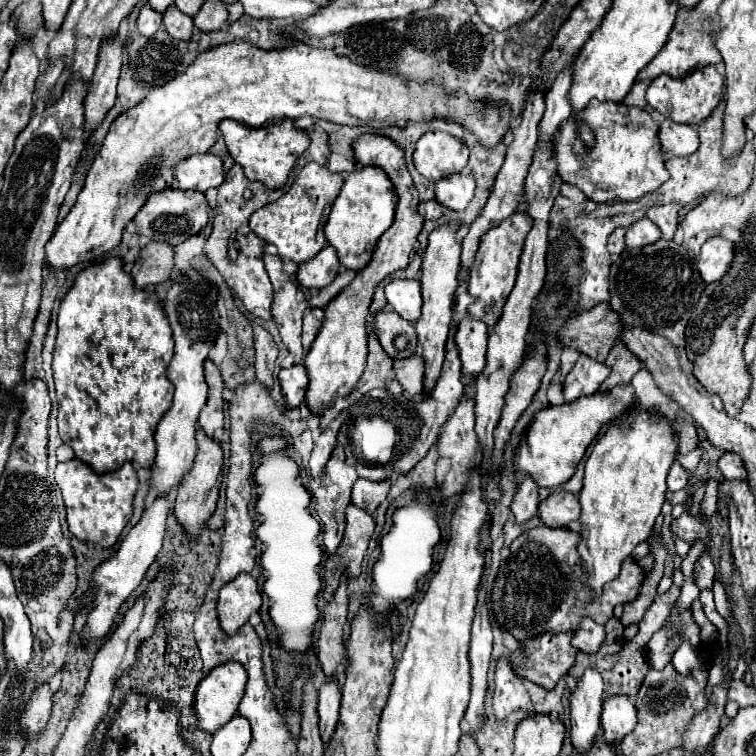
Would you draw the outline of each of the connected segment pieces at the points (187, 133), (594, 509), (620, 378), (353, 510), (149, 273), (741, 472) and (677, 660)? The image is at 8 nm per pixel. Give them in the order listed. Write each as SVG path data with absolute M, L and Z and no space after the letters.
M235 40L235 42L231 42L231 44L215 46L215 48L211 48L211 50L201 52L201 54L185 68L185 72L181 72L179 76L175 76L175 78L169 80L167 84L153 88L137 106L129 108L127 112L119 114L119 116L113 120L113 124L111 124L111 128L109 128L109 132L107 132L107 138L105 138L105 142L103 142L99 154L95 156L95 160L93 160L93 164L91 164L89 172L87 172L85 186L83 186L83 190L79 192L75 206L71 208L71 212L67 214L67 218L61 222L61 226L55 230L53 238L49 240L49 244L47 244L47 248L45 248L45 250L47 250L47 260L49 260L49 264L55 266L55 268L71 268L71 266L75 266L75 264L79 264L79 262L85 262L87 254L89 254L99 242L107 242L109 238L111 238L111 242L115 242L115 234L117 234L117 228L115 228L115 226L121 226L121 232L123 232L123 226L127 226L127 222L131 222L133 216L143 208L143 204L145 204L145 200L149 198L149 194L159 192L159 190L163 190L163 188L169 188L169 186L173 184L173 180L175 180L175 166L177 166L181 160L185 160L185 158L189 158L189 156L193 156L193 154L205 154L205 152L209 152L209 148L211 148L211 146L215 144L215 140L217 140L217 132L219 132L217 126L219 126L219 122L225 120L225 118L237 120L237 122L241 122L241 124L249 124L251 128L269 126L269 124L273 124L275 120L283 120L283 116L295 120L295 118L305 116L305 114L309 114L309 116L313 116L313 118L331 120L331 122L337 122L337 124L347 124L347 126L371 126L371 128L387 128L387 126L395 126L395 124L399 124L399 122L421 122L421 120L433 120L433 118L451 118L451 120L457 122L459 126L469 128L469 130L479 138L479 142L481 142L483 146L489 146L489 148L491 148L491 146L495 146L497 142L501 142L503 136L505 136L505 132L507 132L507 120L503 120L503 110L505 110L505 108L501 108L501 106L497 106L497 104L485 104L485 106L479 106L479 104L475 106L475 104L473 104L473 108L469 108L469 106L471 106L471 102L467 100L467 96L465 96L463 92L457 92L455 96L447 96L447 94L443 92L443 88L439 88L439 86L431 86L431 84L429 84L429 86L419 86L417 82L405 82L403 78L397 78L397 76L393 76L393 74L381 74L379 70L359 66L359 64L351 62L351 60L345 58L345 56L337 56L333 50L321 50L321 48L311 48L311 46L305 46L305 44L295 44L293 48L269 50L269 52L267 52L267 50L261 50L261 48L257 48L257 46L247 44L247 42L243 42L243 40Z
M651 412L635 414L619 426L611 426L601 436L585 464L581 502L581 540L577 552L581 556L581 582L591 590L591 598L601 596L605 582L619 576L621 564L633 558L637 544L645 542L655 526L655 518L665 502L665 478L677 456L675 432L669 420Z
M617 342L611 348L609 358L607 358L605 364L611 366L611 374L609 374L609 378L599 388L603 392L611 390L617 384L629 384L631 378L633 378L633 374L641 368L641 360L637 356L633 356L623 342Z
M349 504L345 536L341 540L341 546L335 552L335 554L341 554L339 562L341 562L341 568L347 574L347 578L359 576L361 562L367 552L367 544L369 544L373 530L375 530L373 516L367 510Z
M149 242L147 246L141 248L131 268L131 278L137 288L145 288L147 284L167 282L171 268L173 268L173 246Z
M723 452L723 456L719 458L719 470L727 480L737 480L737 476L745 476L745 466L733 452Z
M681 644L673 654L673 666L681 674L689 674L687 670L706 669L700 650L693 650L691 644Z

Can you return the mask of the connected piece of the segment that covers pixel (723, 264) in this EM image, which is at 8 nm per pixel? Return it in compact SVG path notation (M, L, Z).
M715 236L709 238L703 246L701 246L701 258L699 258L699 274L701 278L711 284L711 282L719 282L733 264L735 258L735 244Z

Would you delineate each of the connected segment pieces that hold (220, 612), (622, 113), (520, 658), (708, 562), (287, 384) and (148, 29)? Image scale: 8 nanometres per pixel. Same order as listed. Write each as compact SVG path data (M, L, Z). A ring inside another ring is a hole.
M241 574L221 588L217 598L217 618L225 634L237 632L253 612L261 606L257 580L251 574Z
M591 100L589 108L579 112L579 116L579 120L593 130L597 144L587 150L579 140L577 118L569 118L565 128L561 128L561 140L557 140L557 164L563 182L583 190L595 204L603 204L613 200L637 200L669 180L657 138L659 122L649 112L637 106Z
M573 632L565 634L545 634L531 638L531 660L527 656L527 644L513 652L513 668L519 678L527 678L547 690L551 690L563 672L567 672L573 662L577 648L571 646Z
M705 552L697 562L695 562L695 584L699 590L713 588L715 582L715 564L709 552Z
M295 364L291 368L281 368L279 382L283 388L283 396L289 408L297 408L305 400L307 392L307 370L303 364Z
M145 4L139 10L139 18L137 18L137 28L143 36L153 36L153 32L157 32L163 26L163 16L159 12L155 12L149 4Z

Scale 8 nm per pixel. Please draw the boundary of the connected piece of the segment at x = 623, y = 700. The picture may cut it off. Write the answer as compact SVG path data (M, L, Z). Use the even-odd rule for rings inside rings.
M609 696L603 700L601 714L603 734L607 742L619 742L637 724L637 710L629 696Z

